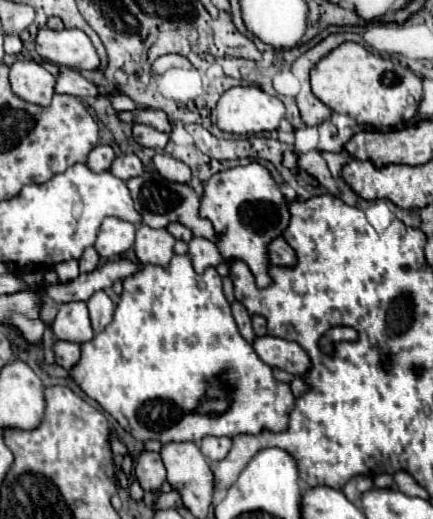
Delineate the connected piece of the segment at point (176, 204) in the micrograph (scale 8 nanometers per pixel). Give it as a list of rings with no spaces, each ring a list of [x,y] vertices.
[[[144,171],[140,177],[128,179],[126,185],[132,193],[136,211],[142,215],[142,223],[146,223],[150,227],[166,227],[168,223],[178,221],[178,223],[186,225],[194,233],[194,237],[204,237],[204,239],[210,239],[216,243],[216,233],[214,233],[212,223],[208,219],[200,219],[200,215],[198,215],[200,195],[190,185],[172,183],[172,181],[164,179],[158,171],[154,171],[154,173]]]

